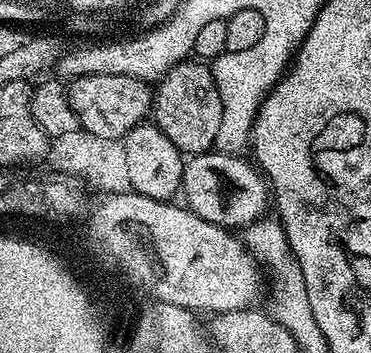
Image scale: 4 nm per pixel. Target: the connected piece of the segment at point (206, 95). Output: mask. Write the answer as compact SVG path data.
M192 58L175 64L155 85L150 116L162 134L166 134L166 138L170 138L170 142L174 142L185 157L213 151L218 126L222 126L222 98L216 89L211 67Z

